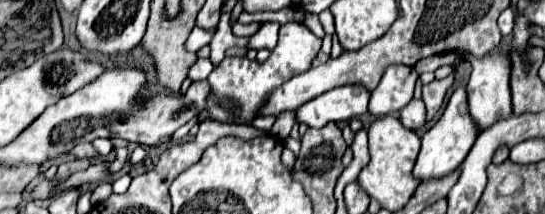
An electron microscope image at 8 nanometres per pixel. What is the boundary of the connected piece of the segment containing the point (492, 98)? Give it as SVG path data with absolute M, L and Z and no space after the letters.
M454 51L454 53L444 53L444 55L434 55L434 57L422 59L414 69L418 73L424 73L424 71L436 71L442 65L454 67L458 63L458 59L472 63L472 75L468 81L468 105L470 105L470 115L474 117L474 121L482 129L486 129L486 127L494 125L496 121L510 117L512 115L512 97L510 97L512 61L510 61L508 51L496 51L496 53L486 55L486 57L474 57L474 55L464 53L464 51Z

